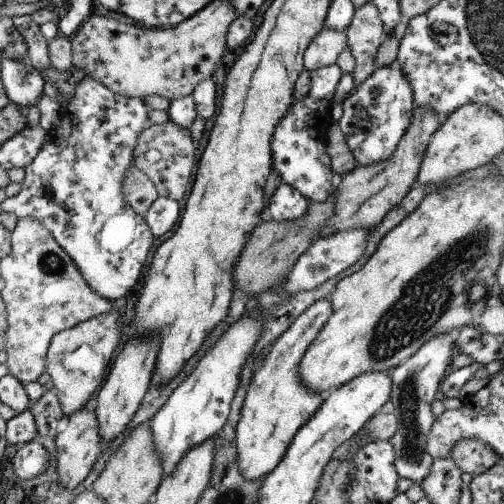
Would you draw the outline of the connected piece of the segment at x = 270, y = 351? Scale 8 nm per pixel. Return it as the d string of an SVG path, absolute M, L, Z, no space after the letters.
M328 299L317 300L303 310L267 349L260 368L253 372L234 431L236 468L243 480L257 481L279 463L295 432L314 414L323 394L307 391L298 380L298 363L330 316Z

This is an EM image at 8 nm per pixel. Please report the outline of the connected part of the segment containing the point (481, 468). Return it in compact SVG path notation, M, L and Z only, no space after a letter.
M466 439L453 446L450 458L460 473L471 477L486 472L497 460L497 456L480 441Z

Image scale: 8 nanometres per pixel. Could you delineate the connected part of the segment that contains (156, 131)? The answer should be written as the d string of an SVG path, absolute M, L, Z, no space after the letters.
M167 120L159 125L151 124L140 133L132 154L132 164L149 178L158 197L179 201L189 186L189 178L195 166L195 151L189 128L182 128Z

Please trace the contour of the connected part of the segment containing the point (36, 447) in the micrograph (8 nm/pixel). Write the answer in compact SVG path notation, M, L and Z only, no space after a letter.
M38 439L27 442L16 450L11 462L13 474L18 481L27 481L40 476L48 466L48 456Z

